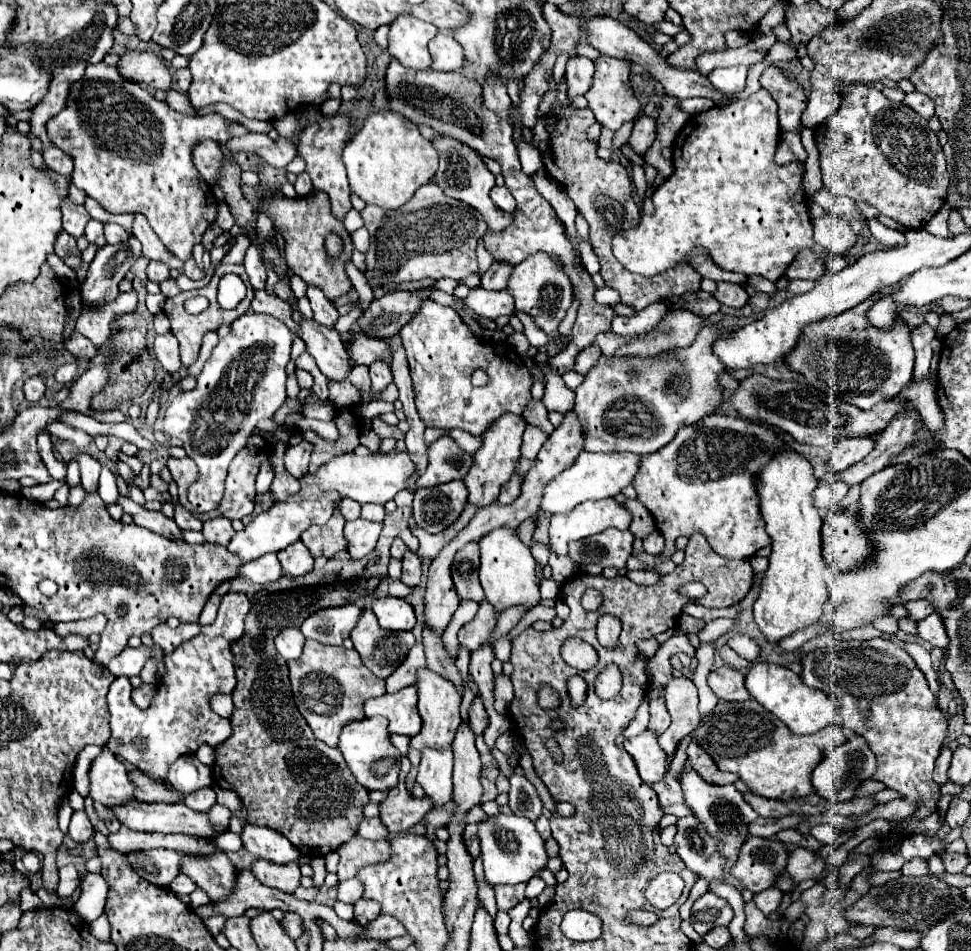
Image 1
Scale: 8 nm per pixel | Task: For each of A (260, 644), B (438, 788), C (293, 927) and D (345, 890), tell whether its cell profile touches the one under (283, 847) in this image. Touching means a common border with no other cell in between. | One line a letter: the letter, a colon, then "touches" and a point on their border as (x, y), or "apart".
A: touches (271, 829)
B: apart
C: apart
D: apart

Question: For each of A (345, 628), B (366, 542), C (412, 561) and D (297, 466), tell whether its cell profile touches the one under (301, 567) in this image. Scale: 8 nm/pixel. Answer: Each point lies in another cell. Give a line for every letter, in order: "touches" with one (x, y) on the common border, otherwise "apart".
A: apart
B: apart
C: apart
D: apart

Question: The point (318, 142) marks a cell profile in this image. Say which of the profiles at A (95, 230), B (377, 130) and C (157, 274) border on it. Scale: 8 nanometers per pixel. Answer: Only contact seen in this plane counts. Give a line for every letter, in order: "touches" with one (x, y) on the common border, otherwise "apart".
A: apart
B: touches (348, 181)
C: apart

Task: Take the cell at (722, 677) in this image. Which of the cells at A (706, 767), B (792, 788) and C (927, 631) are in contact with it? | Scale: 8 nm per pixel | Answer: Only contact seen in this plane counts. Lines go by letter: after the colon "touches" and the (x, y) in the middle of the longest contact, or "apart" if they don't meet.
A: apart
B: touches (734, 701)
C: apart

